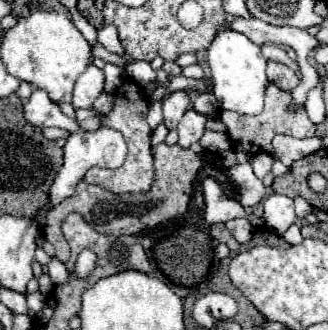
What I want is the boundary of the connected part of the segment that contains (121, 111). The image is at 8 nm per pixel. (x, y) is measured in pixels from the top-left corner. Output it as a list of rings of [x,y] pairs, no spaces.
[[[127,80],[115,96],[115,108],[113,112],[109,112],[103,120],[105,126],[115,128],[119,132],[123,132],[125,140],[127,140],[127,148],[129,148],[129,156],[125,160],[125,164],[121,168],[109,170],[109,168],[91,168],[85,174],[85,180],[89,184],[95,186],[105,186],[105,190],[113,192],[113,194],[125,194],[125,192],[149,192],[153,180],[155,180],[155,168],[153,168],[153,156],[151,156],[151,128],[145,120],[147,116],[147,98],[143,94],[143,90],[133,82]]]

